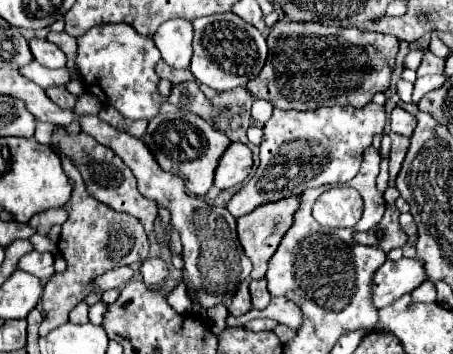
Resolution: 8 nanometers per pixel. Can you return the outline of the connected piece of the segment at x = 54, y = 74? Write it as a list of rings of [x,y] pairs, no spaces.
[[[32,60],[30,64],[26,64],[24,68],[20,68],[20,74],[32,82],[36,82],[42,88],[48,88],[48,84],[68,84],[70,76],[68,76],[68,68],[62,70],[50,70],[44,68],[42,64],[38,64],[36,60]]]

